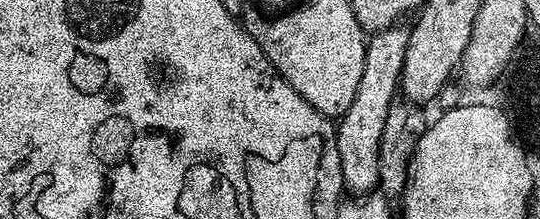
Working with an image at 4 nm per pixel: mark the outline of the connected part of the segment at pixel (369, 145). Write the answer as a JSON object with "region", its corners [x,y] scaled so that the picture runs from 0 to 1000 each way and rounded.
{"region":[[[735,105],[680,174],[674,215],[678,269],[670,288],[670,365],[663,374],[663,420],[656,429],[656,470],[648,470],[620,575],[622,667],[633,726],[633,817],[646,886],[685,881],[704,840],[700,671],[707,653],[707,575],[715,562],[715,507],[722,507],[737,434],[744,306],[752,288],[757,146],[757,119]]]}

